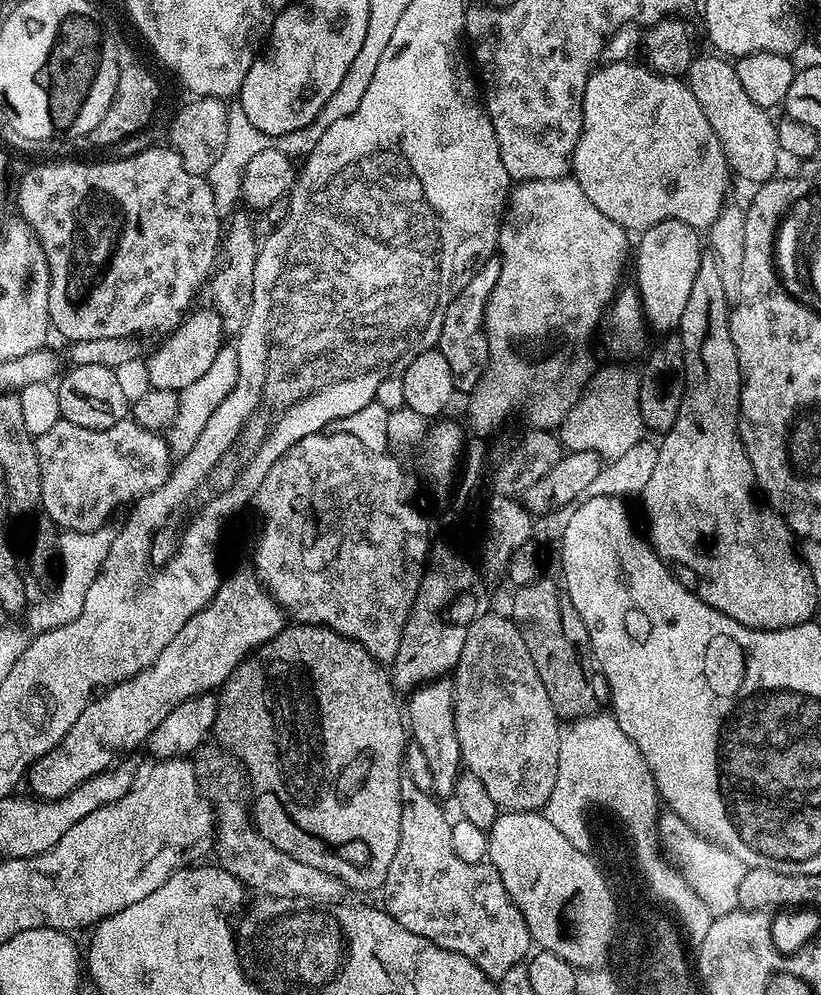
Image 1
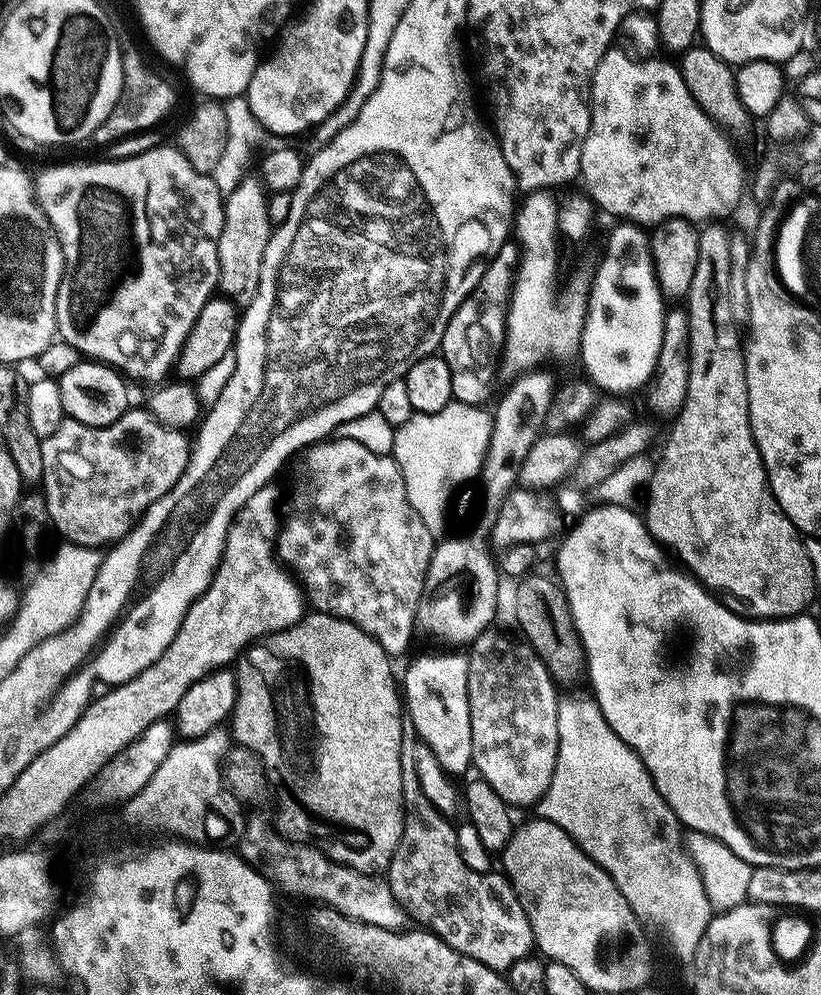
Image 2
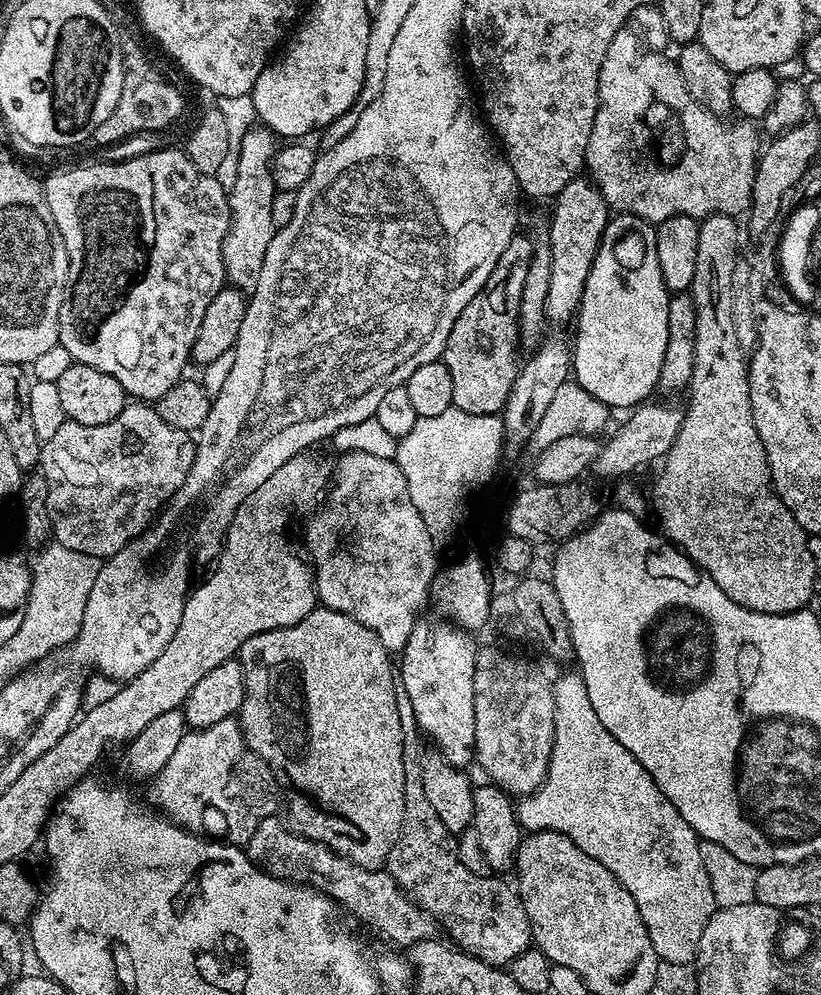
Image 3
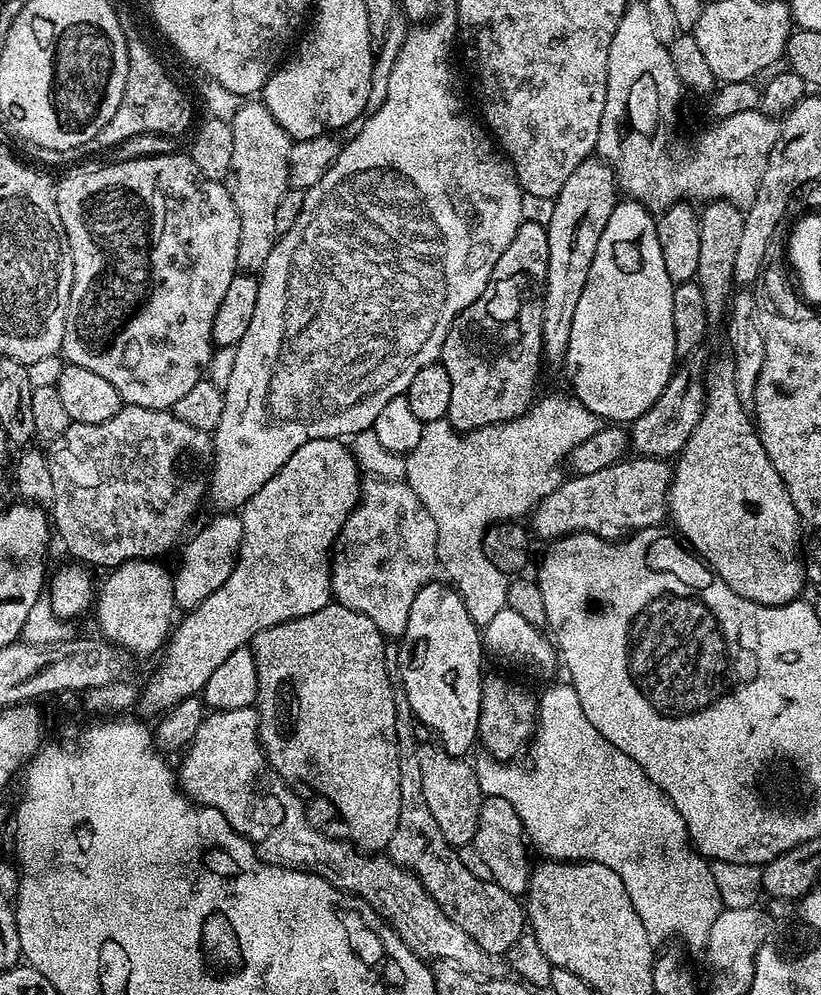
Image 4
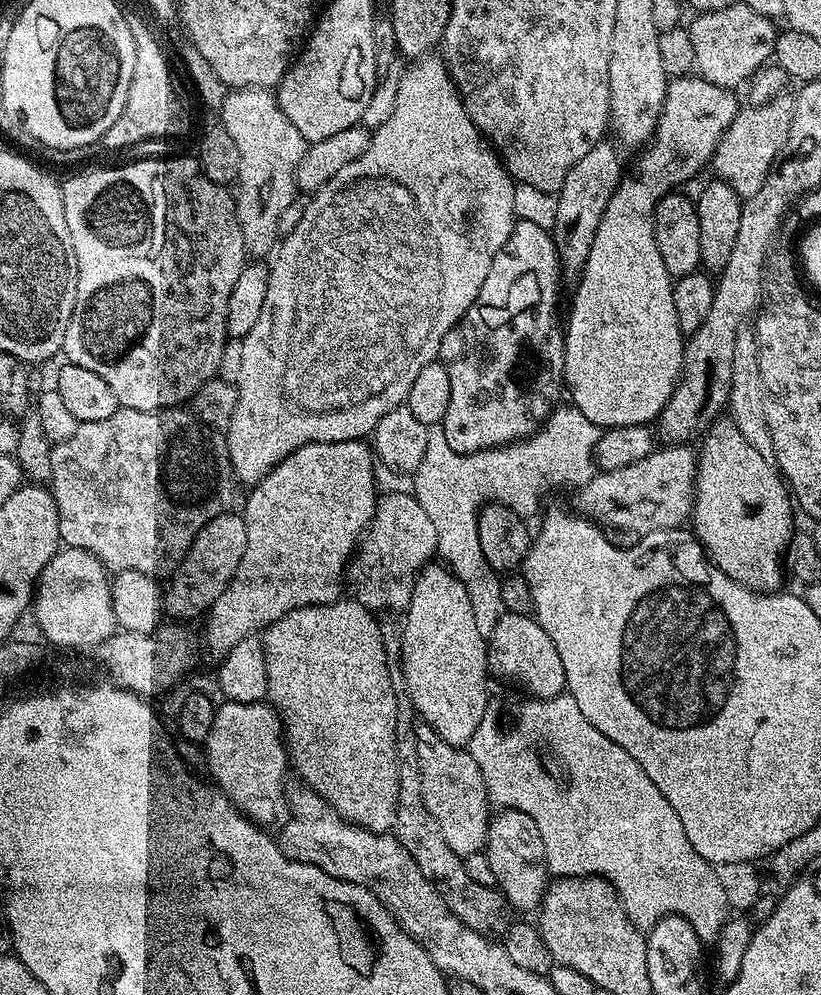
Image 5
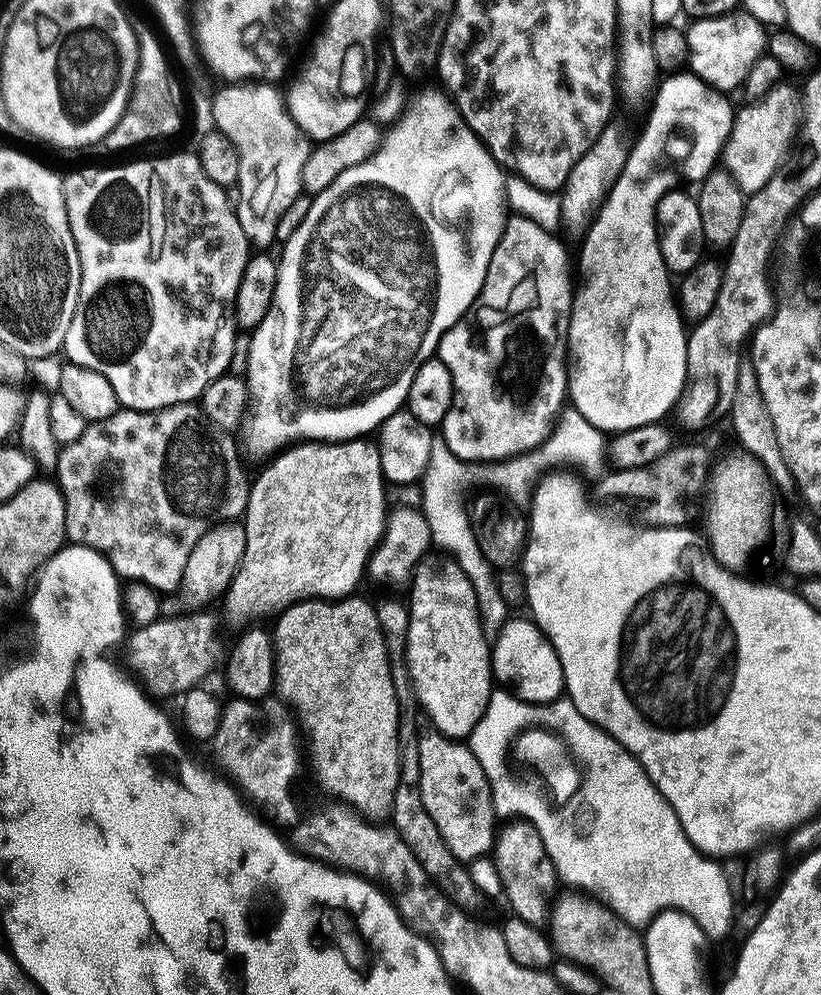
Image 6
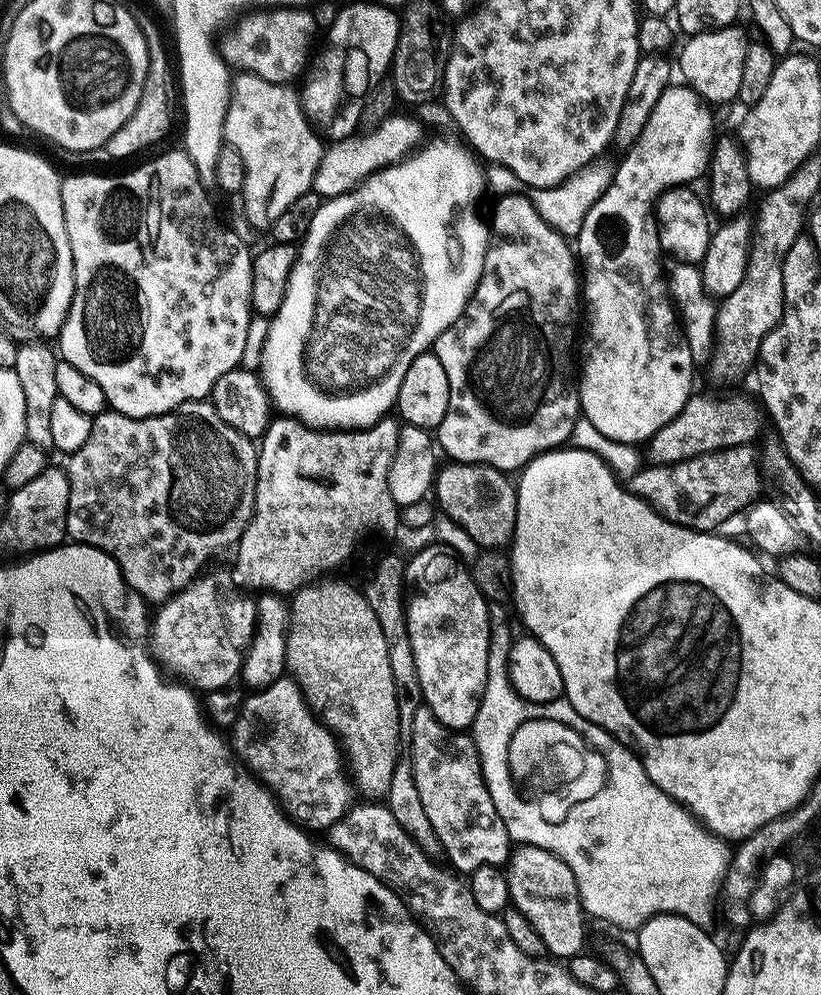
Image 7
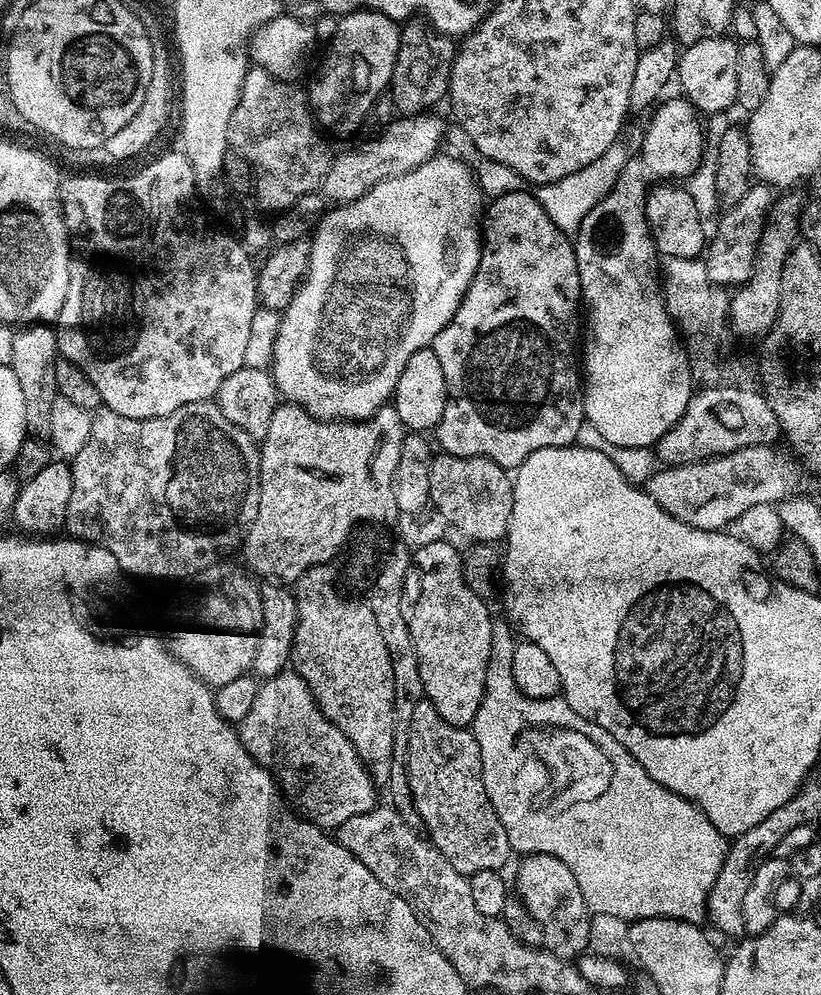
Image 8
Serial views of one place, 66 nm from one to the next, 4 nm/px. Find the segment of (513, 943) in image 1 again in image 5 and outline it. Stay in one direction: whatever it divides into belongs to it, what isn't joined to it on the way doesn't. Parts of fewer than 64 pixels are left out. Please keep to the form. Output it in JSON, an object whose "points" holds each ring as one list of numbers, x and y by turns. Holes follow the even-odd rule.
{"points":[[385,619,382,624,382,631,384,634,384,649,386,650,386,666,390,670,390,686,394,686,394,698,396,699,396,762,400,765,400,789,398,790,394,835,397,842,406,850,406,854,410,854,410,858,414,858,414,862,418,862,422,874,426,874,428,879,435,884,436,888,442,894,446,906,450,906,452,913,467,928,475,932,481,932,483,936,491,936,493,938,503,937,504,933,508,931,508,925,510,923,510,917,508,917,510,915,508,901,504,899,502,893,496,888,481,886,478,882,474,882,474,878,470,878,470,874,466,874,466,866,464,865,463,859,458,854,454,854,454,850,450,850,446,838,442,838,442,829,438,827,438,822,434,822,434,814,430,814,430,810,426,810,426,802,422,798,422,770,418,766,418,750,416,749,418,739,418,733,416,733,418,713,412,705,408,683,404,677,402,628,397,621,395,624,394,621,387,621]]}

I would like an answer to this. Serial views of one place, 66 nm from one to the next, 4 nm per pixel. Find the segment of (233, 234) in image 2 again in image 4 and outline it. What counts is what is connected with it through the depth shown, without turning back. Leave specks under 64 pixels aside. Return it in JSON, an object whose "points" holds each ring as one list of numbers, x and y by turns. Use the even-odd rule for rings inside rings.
{"points":[[244,102,234,114,230,122,234,134,234,158,232,159,231,175,236,176,236,181,231,181,230,191,232,201,238,210,240,223,240,237,238,238,238,258,236,267,241,273,256,274,266,266,266,258,270,258,270,250,274,250,278,234,274,230,274,213,278,210,278,202,282,194,288,189,288,159,293,146,293,139,270,114,270,110,263,102]]}

